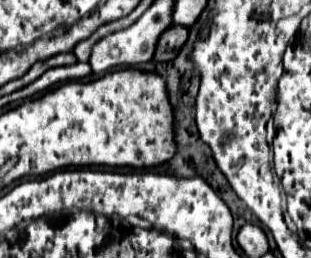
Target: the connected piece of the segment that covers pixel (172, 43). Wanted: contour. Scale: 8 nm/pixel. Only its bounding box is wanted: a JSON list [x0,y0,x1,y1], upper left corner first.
[155,26,189,62]

